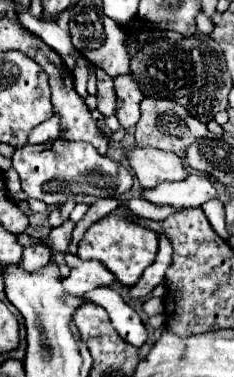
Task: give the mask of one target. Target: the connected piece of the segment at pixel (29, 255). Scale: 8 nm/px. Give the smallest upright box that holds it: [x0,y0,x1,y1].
[21,242,51,270]

